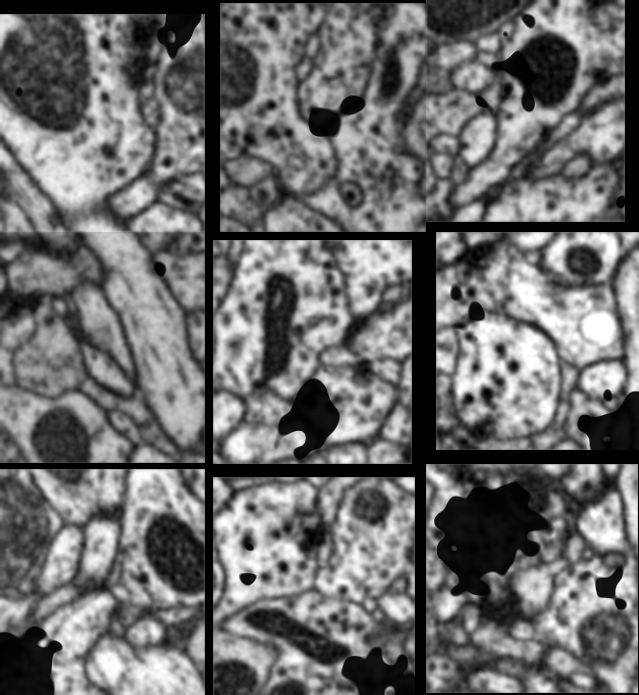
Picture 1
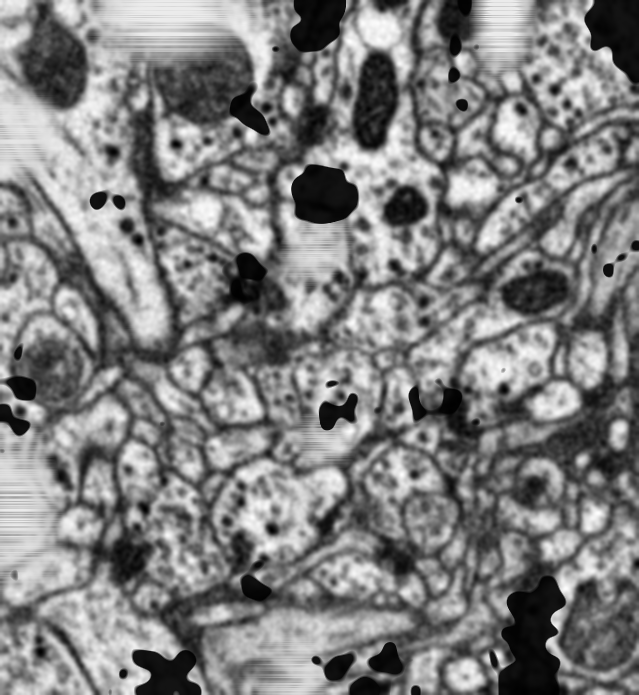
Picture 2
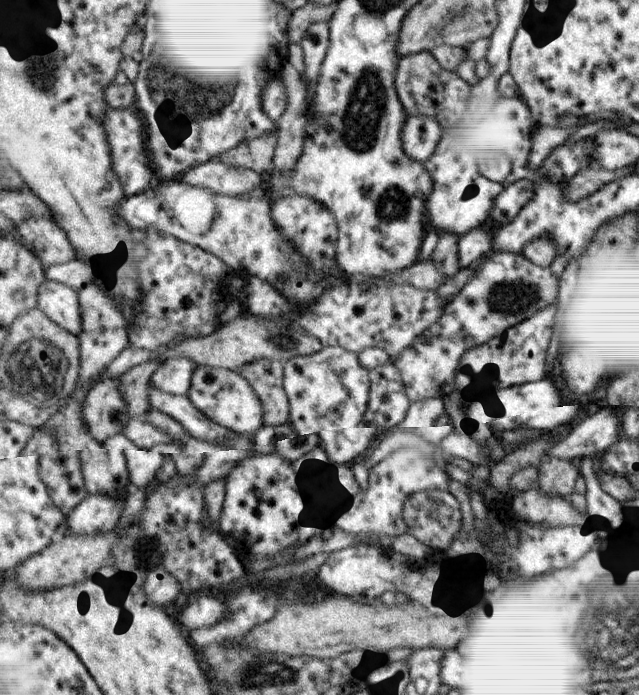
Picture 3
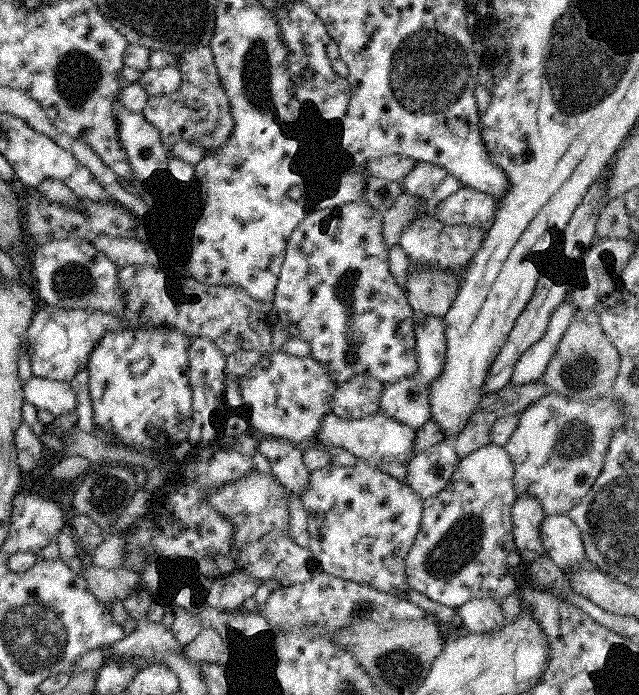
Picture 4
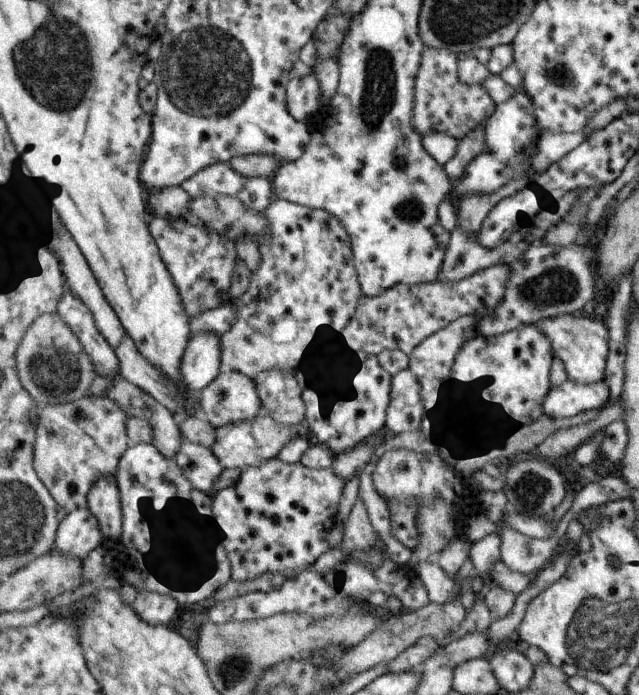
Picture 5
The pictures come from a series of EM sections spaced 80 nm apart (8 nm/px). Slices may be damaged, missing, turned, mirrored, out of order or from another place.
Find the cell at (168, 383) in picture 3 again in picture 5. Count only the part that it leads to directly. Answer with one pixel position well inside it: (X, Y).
(203, 361)

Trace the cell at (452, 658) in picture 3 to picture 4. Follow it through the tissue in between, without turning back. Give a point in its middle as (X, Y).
(156, 681)

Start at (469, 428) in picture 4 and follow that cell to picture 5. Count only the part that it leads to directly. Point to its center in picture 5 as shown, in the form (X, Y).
(137, 403)

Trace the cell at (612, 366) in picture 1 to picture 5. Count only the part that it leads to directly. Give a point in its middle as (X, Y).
(571, 399)

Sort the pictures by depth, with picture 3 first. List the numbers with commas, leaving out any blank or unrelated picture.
3, 2, 5, 4, 1

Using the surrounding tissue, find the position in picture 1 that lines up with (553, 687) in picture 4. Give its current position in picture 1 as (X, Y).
(76, 692)

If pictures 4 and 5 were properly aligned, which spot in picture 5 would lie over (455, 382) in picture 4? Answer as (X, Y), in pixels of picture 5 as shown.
(183, 382)

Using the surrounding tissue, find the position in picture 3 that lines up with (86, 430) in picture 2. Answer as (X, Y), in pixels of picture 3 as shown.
(76, 430)

